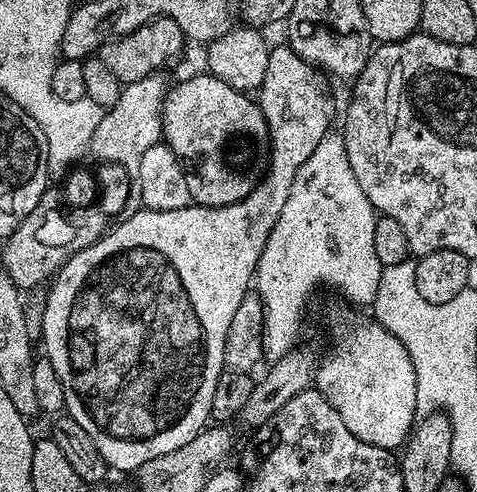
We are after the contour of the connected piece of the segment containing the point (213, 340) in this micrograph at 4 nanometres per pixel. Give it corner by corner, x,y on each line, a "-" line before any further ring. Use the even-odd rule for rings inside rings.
289,43
271,47
268,54
268,71
264,74
264,82
256,89
256,99
260,110
266,119
268,134
270,135
270,151
268,163
258,181
258,185
240,202
232,202
228,206
216,206
215,208
203,208
191,206
180,210
160,210
152,212
143,210
136,213
132,218
118,222
111,227
101,240
97,240
92,246
74,253
70,261
63,268
59,268
53,277
54,285
46,296
46,309
42,312
42,344
44,355
52,362
56,374
64,386
64,398
66,399
65,411
84,426
88,438
96,442
96,450
106,460
111,469
118,472
137,473
144,462
152,458
160,458
172,450
180,450
192,438
196,438
203,428
207,427
210,420
210,407
212,406
212,394
216,390
216,382
224,371
224,342
228,338
228,326
244,294
251,291
254,282
254,271
260,262
260,254
264,254
264,246
268,242
268,234
272,234
272,226
276,226
276,218
280,218
280,210
284,210
284,201
292,191
292,181
296,178
296,170
308,162
312,150
316,150
320,138
332,131
330,124
334,120
334,100
330,97
330,88
326,85
327,77
313,64
308,63
296,50
290,48

